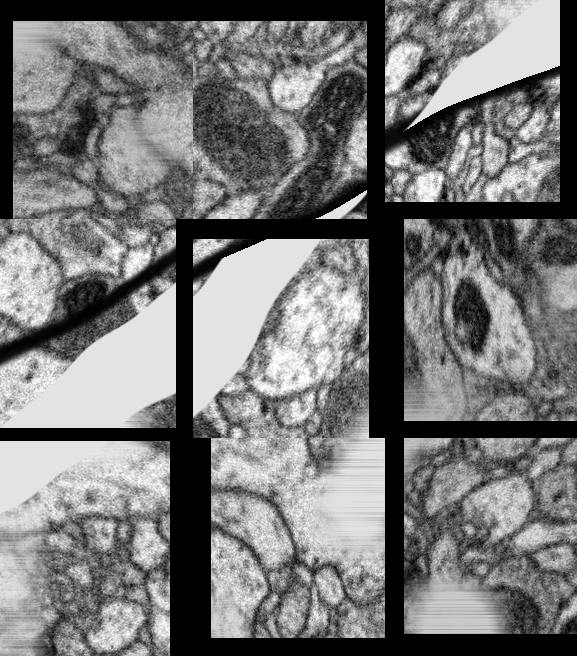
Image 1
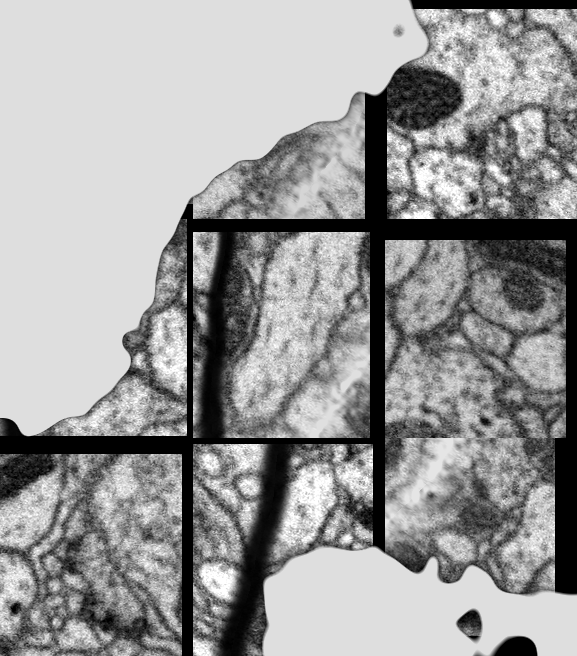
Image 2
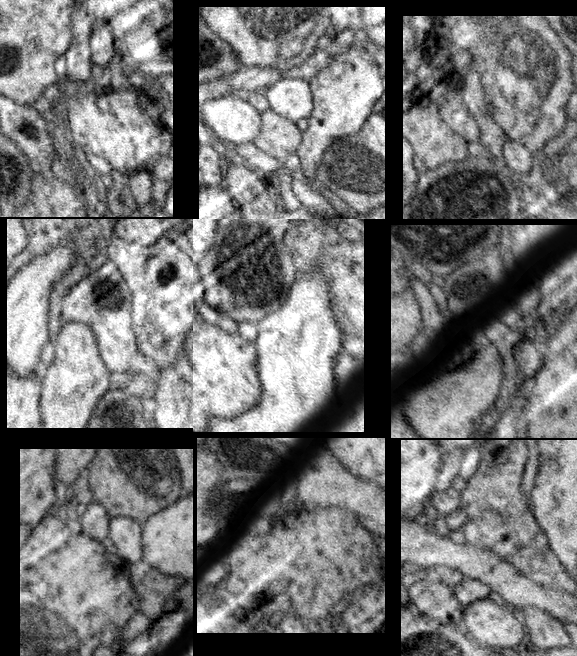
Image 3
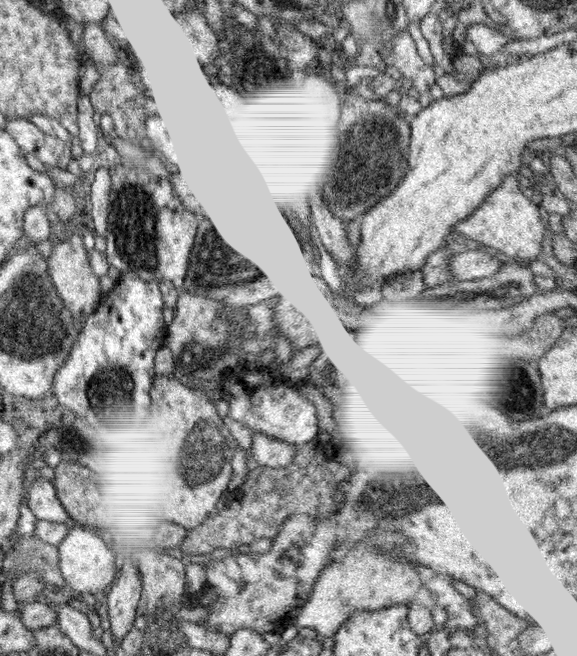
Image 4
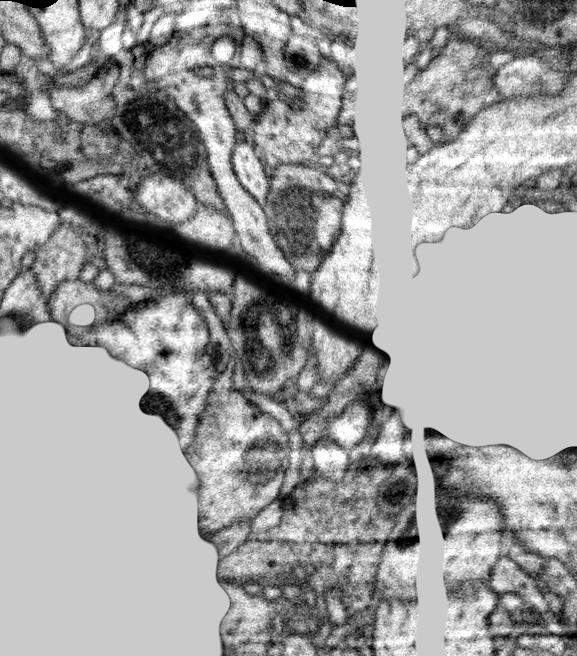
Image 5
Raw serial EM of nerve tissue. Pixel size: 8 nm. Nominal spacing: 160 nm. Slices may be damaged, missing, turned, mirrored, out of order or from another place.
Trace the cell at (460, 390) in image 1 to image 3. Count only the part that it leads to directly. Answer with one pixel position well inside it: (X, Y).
(215, 371)

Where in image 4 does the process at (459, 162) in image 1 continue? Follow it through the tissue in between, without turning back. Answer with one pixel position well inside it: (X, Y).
(101, 184)

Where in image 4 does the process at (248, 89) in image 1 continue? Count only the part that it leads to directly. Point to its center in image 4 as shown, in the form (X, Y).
(362, 158)

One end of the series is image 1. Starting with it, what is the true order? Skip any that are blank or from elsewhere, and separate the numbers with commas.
1, 4, 5, 2, 3

